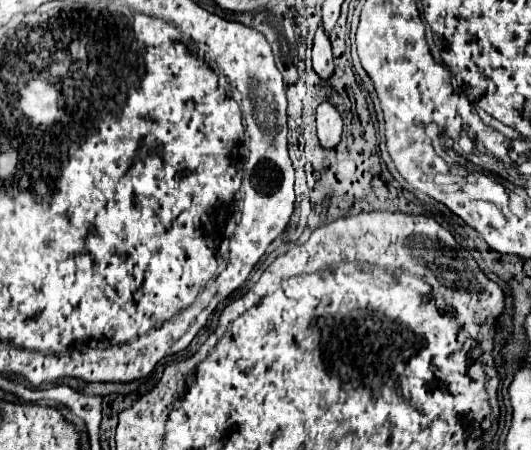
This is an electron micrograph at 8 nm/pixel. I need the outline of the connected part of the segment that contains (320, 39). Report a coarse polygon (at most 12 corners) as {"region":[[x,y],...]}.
{"region":[[320,24],[314,34],[312,66],[320,78],[334,72],[330,38]]}

